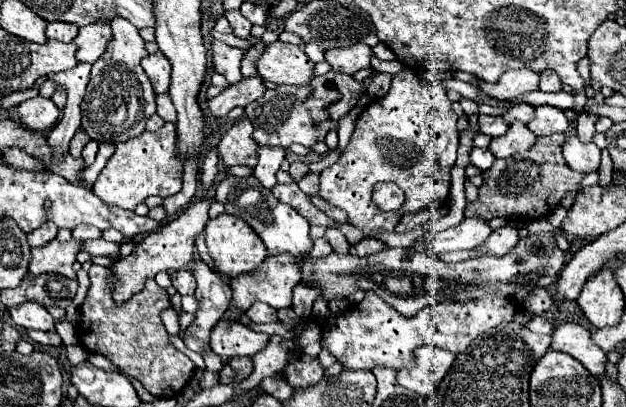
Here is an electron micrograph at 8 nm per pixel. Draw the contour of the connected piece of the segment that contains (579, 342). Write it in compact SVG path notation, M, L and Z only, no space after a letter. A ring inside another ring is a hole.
M557 323L553 331L553 343L551 349L569 353L571 357L579 359L583 367L593 375L599 377L605 373L607 355L601 347L597 347L591 339L591 331L585 329L579 323Z

